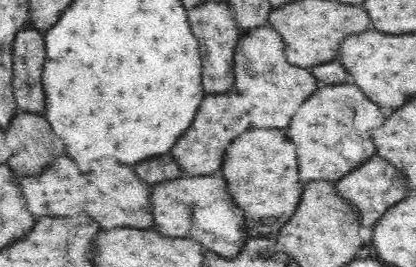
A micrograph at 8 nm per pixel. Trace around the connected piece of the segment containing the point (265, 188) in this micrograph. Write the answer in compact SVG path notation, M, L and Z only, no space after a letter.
M255 129L255 131L247 131L245 135L235 137L235 141L231 141L231 147L223 159L219 174L227 182L227 191L231 194L231 199L235 205L238 205L247 217L248 230L247 234L251 238L270 238L275 239L276 235L285 227L285 223L289 223L289 218L297 209L302 194L301 180L299 179L299 165L297 165L297 157L295 157L295 149L291 147L289 139L285 139L285 135L281 135L279 131L271 131L271 129Z

